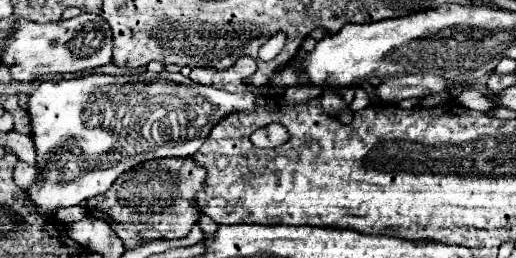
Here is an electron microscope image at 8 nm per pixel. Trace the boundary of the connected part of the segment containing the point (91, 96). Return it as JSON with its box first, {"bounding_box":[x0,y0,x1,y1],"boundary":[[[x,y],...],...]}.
{"bounding_box":[24,70,258,220],"boundary":[[[148,70],[124,76],[88,74],[70,80],[62,78],[58,82],[44,80],[26,100],[26,112],[38,156],[38,182],[24,188],[24,194],[46,220],[56,220],[58,208],[76,206],[92,196],[104,194],[104,190],[108,190],[122,172],[140,162],[152,158],[192,156],[202,146],[206,134],[210,134],[210,130],[216,126],[216,120],[236,110],[256,110],[256,98],[258,94],[252,92],[228,94],[212,86],[194,84],[182,74],[154,74]]]}

